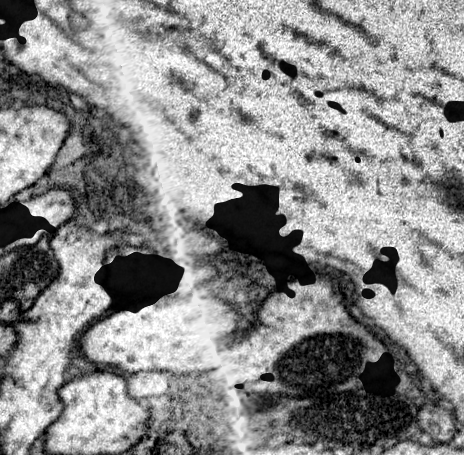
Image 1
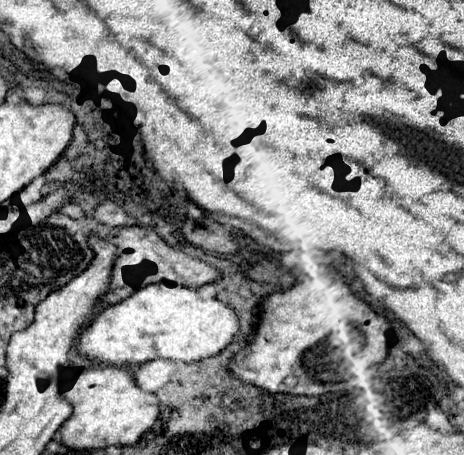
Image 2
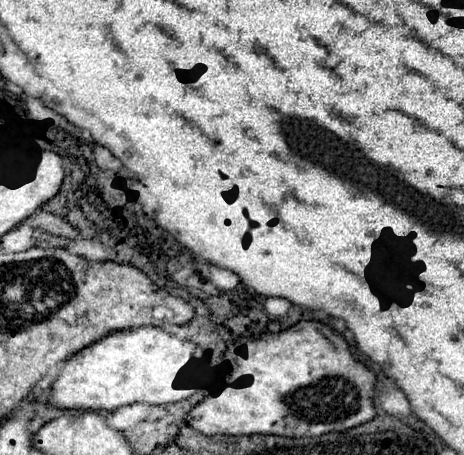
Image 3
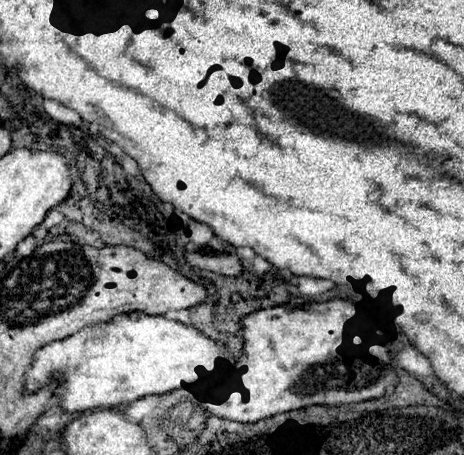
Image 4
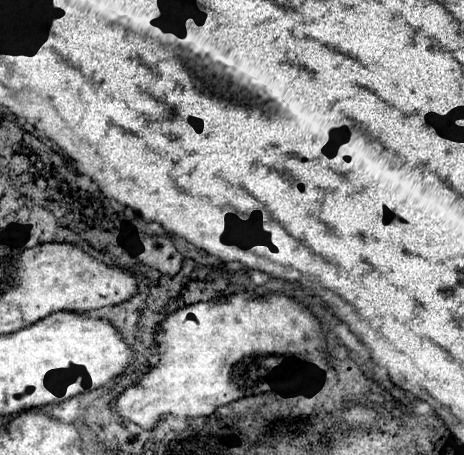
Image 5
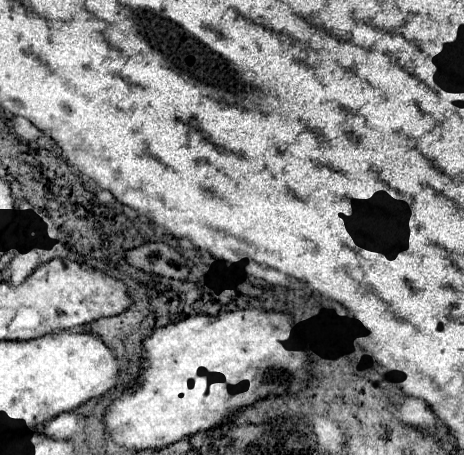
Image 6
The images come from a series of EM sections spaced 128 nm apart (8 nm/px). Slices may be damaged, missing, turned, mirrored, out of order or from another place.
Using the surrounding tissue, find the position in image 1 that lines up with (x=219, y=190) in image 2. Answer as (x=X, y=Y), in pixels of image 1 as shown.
(x=191, y=191)

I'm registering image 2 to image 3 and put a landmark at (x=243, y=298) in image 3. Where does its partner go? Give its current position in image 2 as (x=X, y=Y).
(x=246, y=257)

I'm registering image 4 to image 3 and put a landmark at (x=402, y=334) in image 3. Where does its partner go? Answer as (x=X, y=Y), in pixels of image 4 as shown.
(x=435, y=299)

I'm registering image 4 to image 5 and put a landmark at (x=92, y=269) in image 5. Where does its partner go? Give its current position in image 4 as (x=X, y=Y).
(x=142, y=276)

